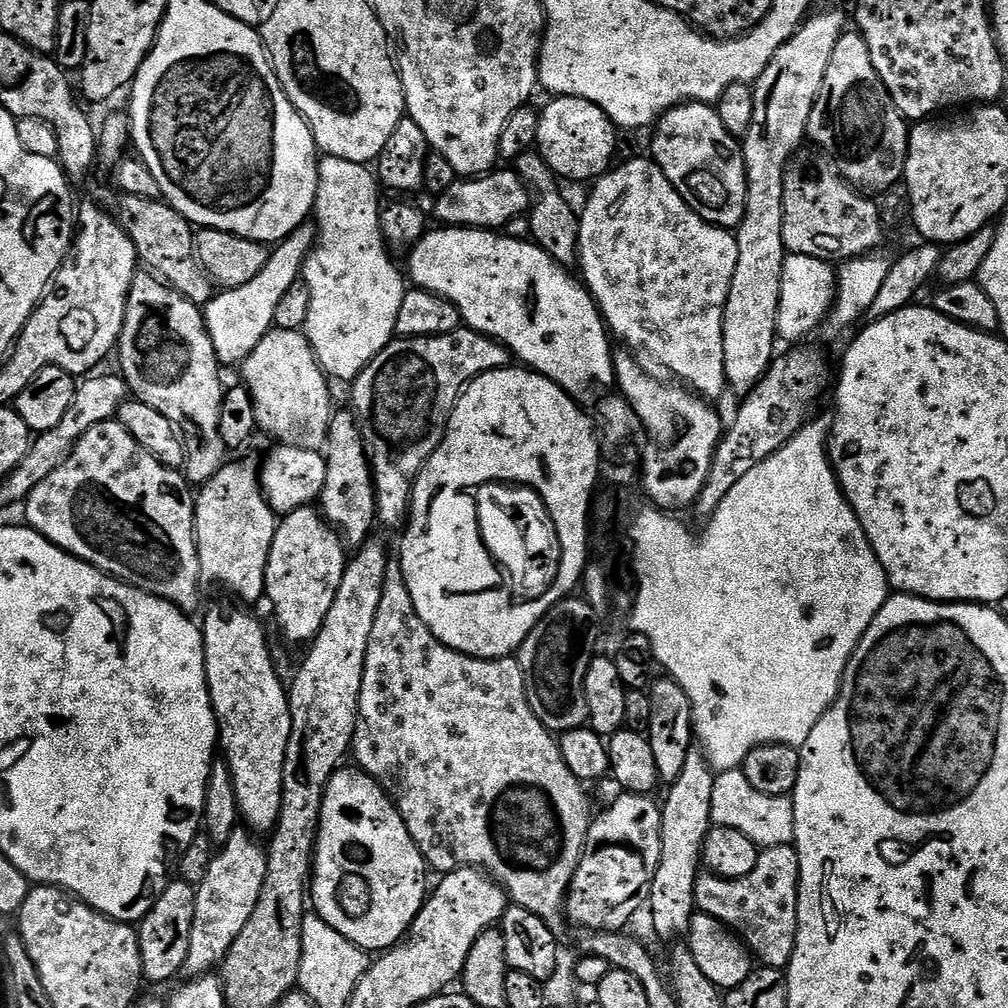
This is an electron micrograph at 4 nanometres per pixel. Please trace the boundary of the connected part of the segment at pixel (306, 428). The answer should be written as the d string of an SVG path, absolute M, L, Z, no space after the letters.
M273 327L245 358L242 371L242 384L252 396L256 423L261 433L269 432L273 441L292 444L295 448L320 450L325 447L328 427L334 415L332 392L328 389L330 380L320 369L303 331Z

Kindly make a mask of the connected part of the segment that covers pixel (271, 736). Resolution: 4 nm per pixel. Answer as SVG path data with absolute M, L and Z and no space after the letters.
M216 604L202 619L208 693L216 715L218 744L234 782L239 815L253 833L268 834L276 827L282 810L282 770L290 738L288 693L285 681L283 684L276 673L263 626L243 612L248 610L232 604Z

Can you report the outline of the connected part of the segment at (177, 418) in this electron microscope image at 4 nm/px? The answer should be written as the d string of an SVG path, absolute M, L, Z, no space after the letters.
M147 270L137 271L136 276L132 280L132 285L128 291L128 301L126 302L126 314L124 315L124 325L122 326L122 334L120 335L120 342L118 345L118 356L120 352L120 368L118 368L119 375L123 376L125 382L128 384L129 393L135 399L141 400L146 406L154 406L154 410L158 410L158 414L166 414L166 418L170 418L170 422L177 426L188 424L185 428L179 429L180 441L184 447L184 466L183 473L188 477L189 484L193 486L203 486L206 482L210 482L210 478L214 478L214 474L218 474L218 470L224 463L226 463L226 449L222 442L222 434L218 430L218 414L222 410L222 398L226 391L226 384L220 381L220 371L222 365L220 359L216 357L216 351L212 349L212 343L208 337L208 331L204 329L204 313L201 305L190 302L182 294L178 294L165 284L163 280L157 278L153 273Z

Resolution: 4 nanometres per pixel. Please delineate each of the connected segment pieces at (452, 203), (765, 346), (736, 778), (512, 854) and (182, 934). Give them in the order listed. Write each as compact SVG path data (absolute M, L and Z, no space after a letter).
M493 170L475 178L458 178L450 190L435 197L436 216L441 225L454 228L503 229L503 224L525 215L530 208L530 189L515 171Z
M820 12L809 15L804 23L800 25L800 29L791 36L788 41L778 50L778 54L774 54L774 58L770 58L770 66L766 66L764 73L754 81L752 93L754 94L754 118L750 118L750 130L742 138L742 147L744 150L744 169L746 170L746 210L739 228L735 229L734 235L738 242L738 266L734 266L734 282L730 282L730 294L726 298L726 306L724 307L724 325L722 326L722 354L724 355L724 383L729 393L733 392L736 398L749 396L754 390L754 386L758 386L758 382L766 374L768 367L772 365L774 357L777 355L778 337L776 335L776 319L778 318L778 298L782 290L782 266L784 265L784 257L786 249L784 239L782 238L782 190L784 189L784 171L788 165L788 161L793 159L794 153L801 147L800 143L805 143L806 133L808 131L808 119L810 118L810 110L814 106L816 96L820 92L822 86L822 78L826 78L826 66L830 66L830 54L834 54L834 46L838 42L838 38L843 36L846 31L844 25L844 16L840 12Z
M740 768L717 775L714 794L710 794L710 814L715 827L738 830L738 834L746 834L746 838L761 849L777 848L794 841L794 806L791 799L754 790L754 786L750 786L750 778L746 778Z
M396 566L388 569L386 582L382 586L382 600L378 602L378 618L374 618L374 630L370 630L360 691L360 709L350 752L353 757L356 755L355 763L362 771L370 774L384 787L385 794L391 798L402 822L406 822L406 830L410 830L410 838L414 838L429 869L436 871L437 868L437 873L443 874L451 872L454 866L479 868L487 872L507 892L509 901L515 907L530 910L530 914L538 914L538 918L542 918L552 932L563 933L564 924L566 925L568 885L578 870L578 862L584 853L584 843L588 840L588 828L594 819L594 812L588 809L585 785L577 776L570 774L570 766L566 766L566 761L562 759L557 737L548 731L548 727L538 719L528 704L519 659L501 656L498 660L480 660L477 656L467 656L438 642L438 638L430 634L426 622L418 618L404 575Z
M173 879L168 889L154 902L154 906L139 921L140 953L144 980L164 984L183 973L186 954L190 954L190 930L194 927L194 902L196 890L185 880Z

